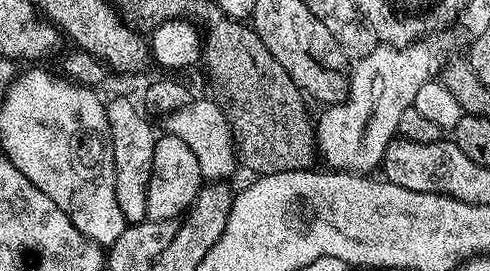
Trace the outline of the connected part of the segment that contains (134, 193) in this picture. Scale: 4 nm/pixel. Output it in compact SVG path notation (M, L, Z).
M116 97L112 102L109 100L106 105L108 130L114 151L114 171L116 172L114 175L114 195L118 195L118 208L122 210L125 222L129 225L146 218L146 187L150 187L150 171L154 163L154 143L158 136L157 130L152 130L151 123L147 121L149 118L142 112L141 106L137 102L136 105L124 97Z

